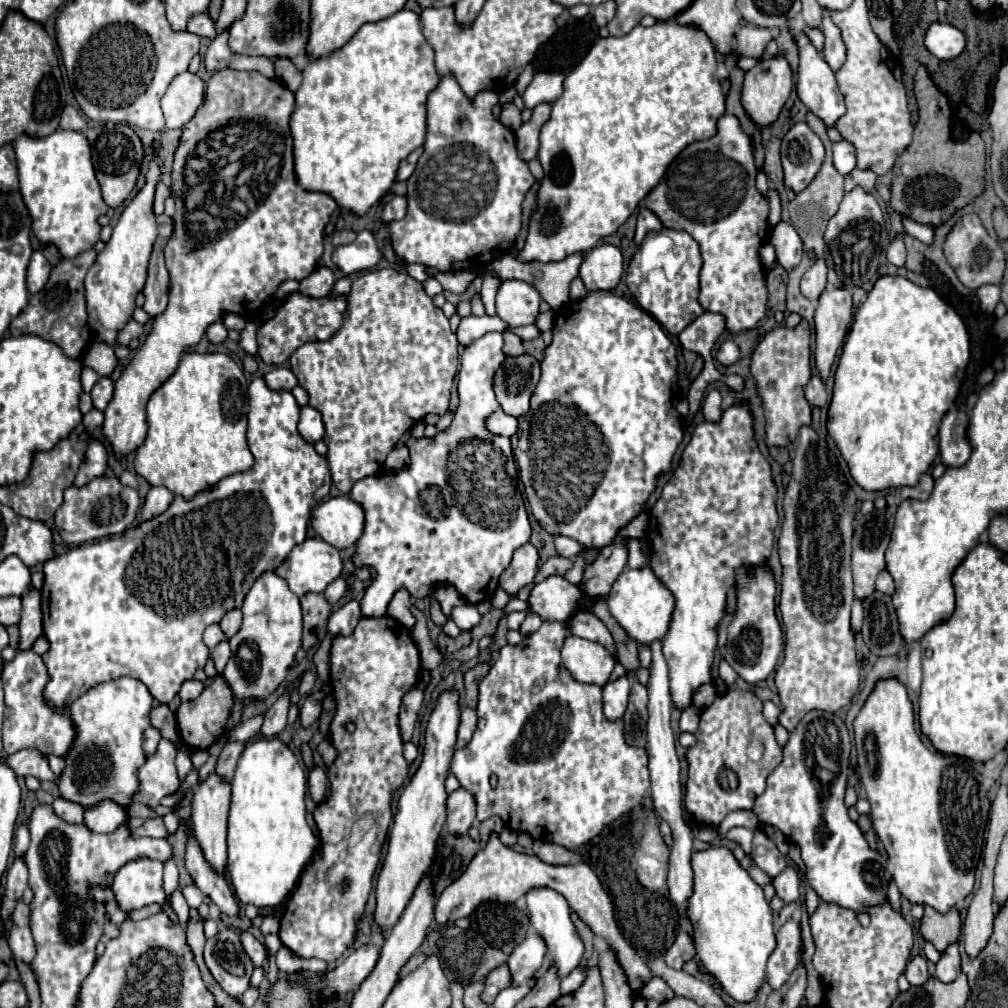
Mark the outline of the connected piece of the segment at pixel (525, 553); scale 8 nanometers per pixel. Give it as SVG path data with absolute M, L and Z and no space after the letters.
M532 543L514 551L510 567L500 575L500 589L504 589L510 597L516 597L524 585L534 581L538 569L538 551Z

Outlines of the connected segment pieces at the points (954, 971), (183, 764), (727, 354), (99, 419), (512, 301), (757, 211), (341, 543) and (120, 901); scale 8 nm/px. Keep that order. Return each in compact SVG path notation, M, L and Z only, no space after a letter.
M954 943L942 953L940 961L936 963L936 979L940 979L942 983L952 983L958 973L960 973L960 951L958 945Z
M178 748L175 759L175 765L182 784L184 777L186 777L186 775L190 772L190 770L193 767L191 756L186 754L186 752L183 751L182 749Z
M726 339L720 345L720 349L716 351L716 361L724 363L724 365L737 362L738 357L740 357L740 351L738 351L738 347L736 347L736 343L732 339Z
M95 408L83 415L83 424L89 434L92 434L97 427L100 427L103 424L103 421L104 413Z
M502 281L496 295L496 311L512 327L530 325L538 317L540 293L524 281Z
M724 115L718 121L718 133L706 141L688 145L668 167L664 179L646 195L644 205L662 221L666 229L686 231L700 245L700 295L698 303L708 313L720 313L726 319L726 333L742 333L766 315L766 269L760 261L760 247L770 233L768 201L756 189L756 165L748 135L740 129L734 115Z
M334 497L320 503L312 513L314 531L332 547L354 547L364 531L364 511L350 497Z
M138 859L136 863L126 863L116 873L114 883L112 883L112 891L114 891L114 899L116 899L118 909L122 909L126 913L130 913L134 909L142 909L142 907L152 905L152 903L162 903L164 905L164 911L168 911L172 915L172 919L178 921L176 919L176 913L168 905L166 893L162 889L162 863L160 861L154 861L154 859Z

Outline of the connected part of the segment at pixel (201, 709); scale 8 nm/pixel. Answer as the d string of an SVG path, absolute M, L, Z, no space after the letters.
M226 641L218 643L212 651L212 659L216 663L216 671L218 675L214 677L212 685L208 685L202 695L194 701L188 701L188 703L182 703L176 711L176 719L178 719L178 731L180 731L180 737L182 741L192 747L192 749L208 749L218 737L224 735L224 729L226 729L226 721L228 721L228 715L230 715L230 709L232 709L232 691L228 687L228 683L224 681L222 677L222 671L230 659L230 647Z

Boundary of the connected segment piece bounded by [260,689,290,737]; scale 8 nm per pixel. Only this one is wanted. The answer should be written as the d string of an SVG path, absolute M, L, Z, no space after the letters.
M290 689L264 713L264 723L262 723L262 727L260 727L260 735L262 735L262 737L276 737L278 733L284 731L288 707L290 707L288 695L290 695Z

